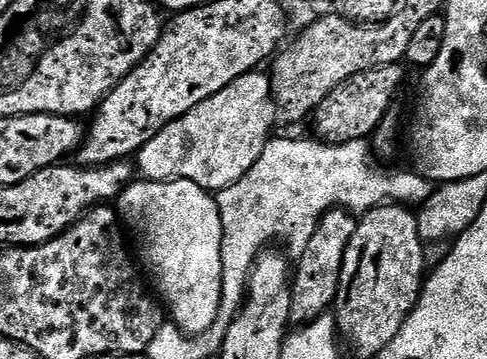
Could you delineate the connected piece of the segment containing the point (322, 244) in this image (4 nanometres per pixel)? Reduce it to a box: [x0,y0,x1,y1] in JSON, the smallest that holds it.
[290,207,357,324]

